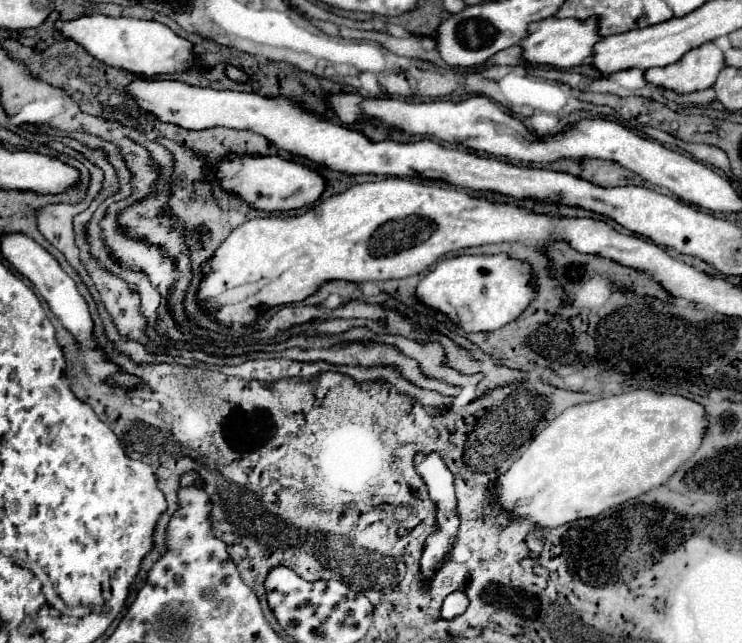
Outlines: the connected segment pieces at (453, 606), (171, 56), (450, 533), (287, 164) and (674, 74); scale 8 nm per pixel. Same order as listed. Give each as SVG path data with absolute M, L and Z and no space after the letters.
M458 589L456 593L450 593L446 599L444 599L444 603L442 603L442 609L440 609L440 619L454 619L454 617L458 617L458 615L462 615L464 611L466 611L466 607L470 605L470 601L468 601L468 595L466 595L466 591L464 593L460 593L462 589Z
M96 13L96 15L80 15L72 21L58 19L54 27L64 39L72 39L98 61L124 69L144 79L190 71L194 67L194 61L198 59L198 55L194 53L194 43L182 39L168 25L158 23L154 19L146 21L134 17L108 17Z
M416 453L414 455L414 469L424 479L428 495L430 495L432 503L436 505L436 523L438 523L438 527L430 537L426 537L426 543L424 543L424 549L422 549L422 557L420 557L420 577L424 581L422 589L428 591L430 579L434 577L438 567L442 567L444 559L456 547L456 535L458 535L458 529L460 529L460 515L458 515L458 503L456 503L458 499L456 499L456 491L454 491L454 475L446 467L446 463L440 457L440 453Z
M236 155L228 161L218 163L216 173L222 189L234 191L252 207L266 211L288 211L288 209L306 207L314 203L324 191L324 179L316 171L280 157Z
M704 43L672 65L648 69L646 79L676 93L694 93L712 87L724 67L724 53L714 43Z

